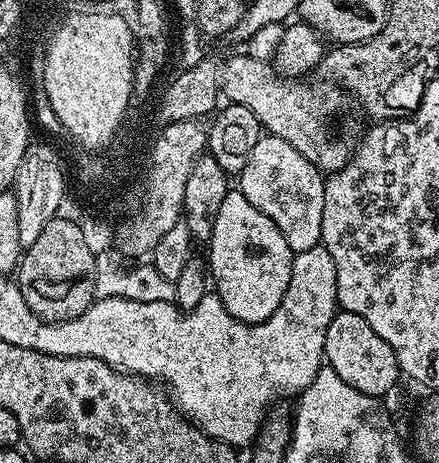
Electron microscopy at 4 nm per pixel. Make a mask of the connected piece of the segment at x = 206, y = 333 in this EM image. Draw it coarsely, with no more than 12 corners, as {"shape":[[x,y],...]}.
{"shape":[[322,244],[261,323],[214,291],[95,299],[59,357],[159,383],[206,437],[247,447],[325,361]]}

